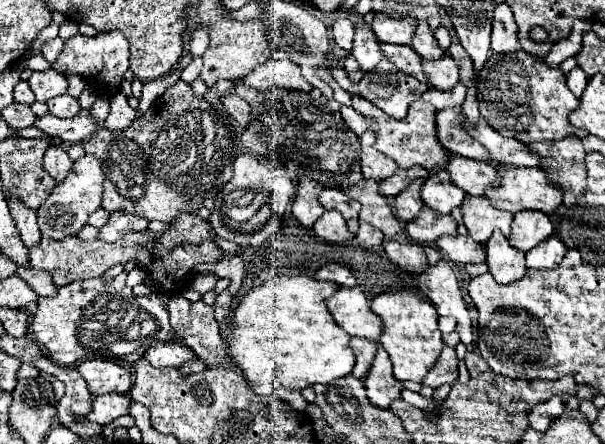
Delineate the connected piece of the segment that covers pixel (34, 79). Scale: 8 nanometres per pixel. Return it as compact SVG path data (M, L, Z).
M55 70L33 72L27 82L29 82L37 102L49 102L51 98L67 92L67 78Z

